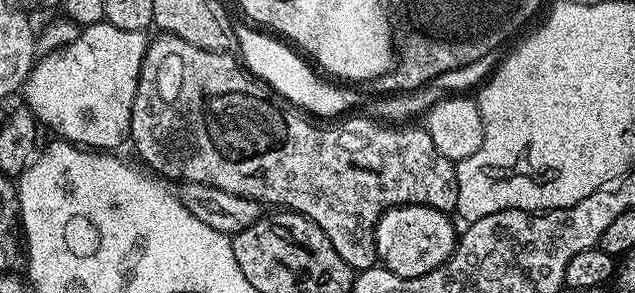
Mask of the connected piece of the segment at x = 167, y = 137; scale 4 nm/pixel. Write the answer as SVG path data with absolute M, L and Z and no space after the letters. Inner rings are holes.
M163 32L158 35L154 42L145 46L142 54L142 66L140 75L134 86L134 102L132 103L132 115L128 119L128 141L134 144L138 152L137 160L147 170L156 171L159 178L170 183L181 183L191 181L192 183L204 183L208 187L216 187L228 191L232 195L247 197L261 203L266 207L285 207L291 213L304 215L308 220L314 221L324 235L328 235L328 243L336 247L336 255L348 263L355 271L375 268L378 261L378 252L374 242L374 229L378 225L378 219L387 209L394 209L397 205L423 205L443 211L453 211L456 207L456 165L449 161L436 149L432 139L426 133L425 128L412 125L414 123L383 123L381 120L373 120L365 115L350 115L337 123L330 123L327 129L321 129L313 120L305 116L297 117L295 110L289 104L284 103L269 86L255 79L240 64L237 56L229 57L229 52L214 52L202 50L185 42L184 39L174 37L170 33Z

